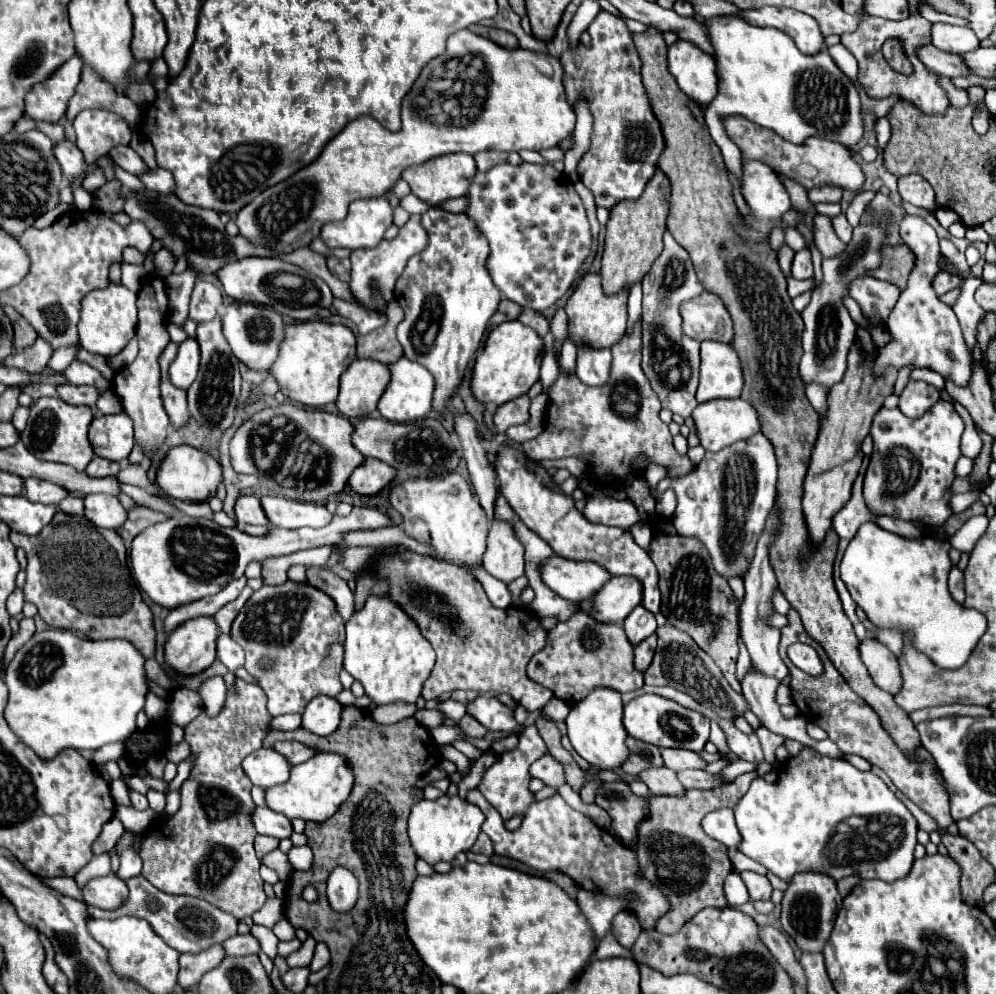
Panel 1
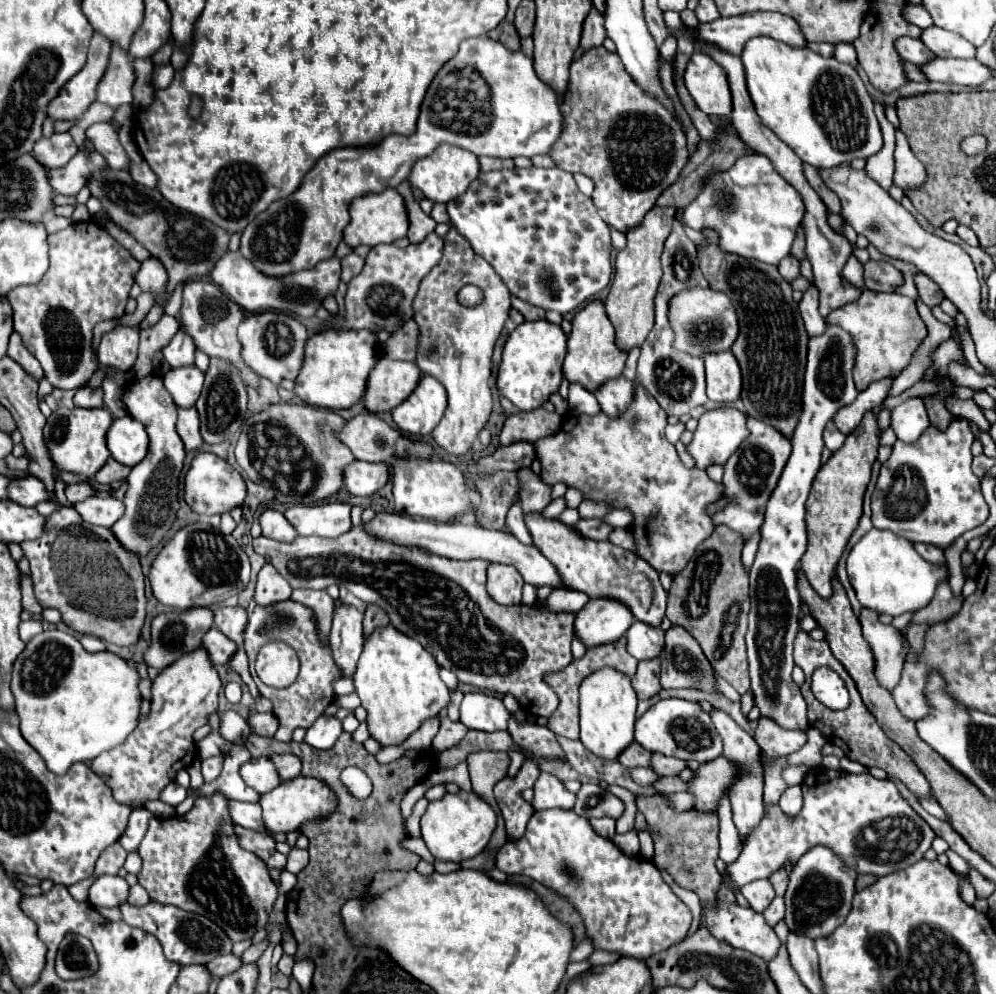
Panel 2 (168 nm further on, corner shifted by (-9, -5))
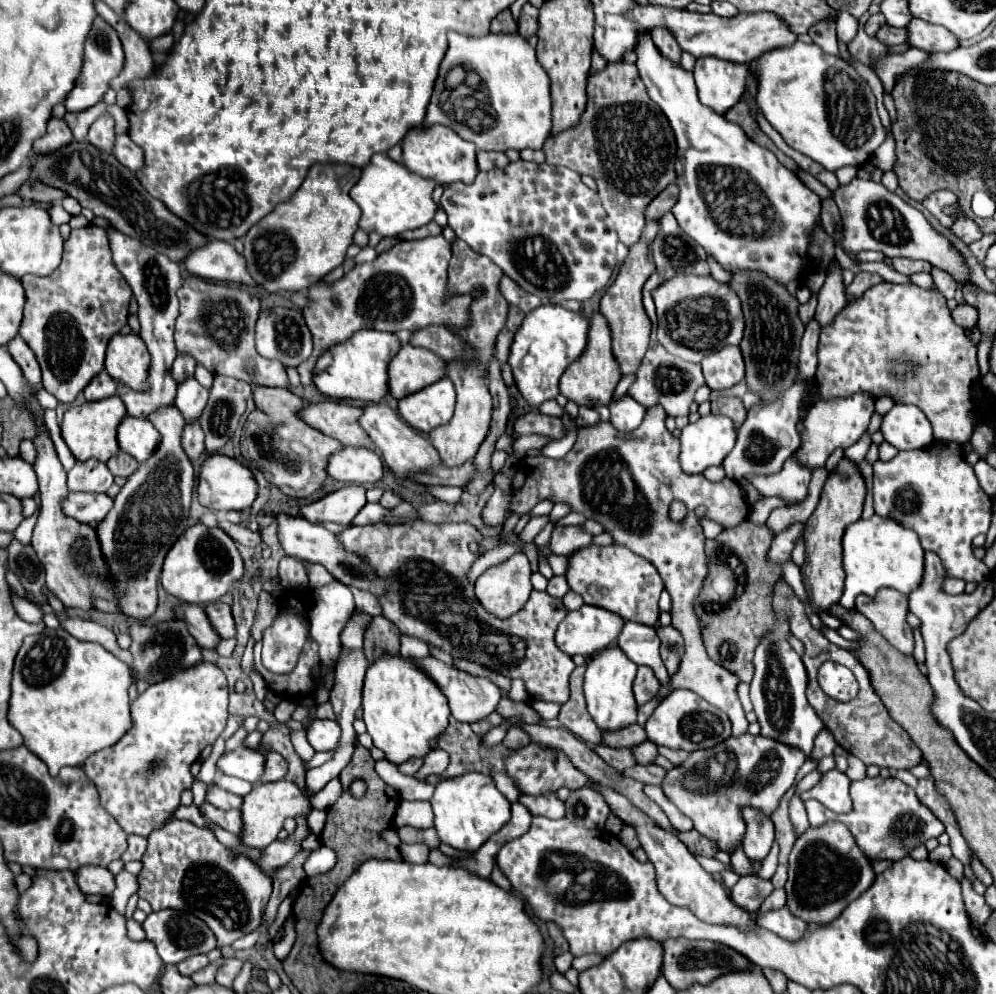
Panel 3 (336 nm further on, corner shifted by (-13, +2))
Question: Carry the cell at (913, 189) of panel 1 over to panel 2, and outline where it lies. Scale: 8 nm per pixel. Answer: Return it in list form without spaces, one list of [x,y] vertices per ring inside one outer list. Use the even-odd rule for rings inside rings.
[[[896,132],[896,150],[894,150],[894,160],[896,160],[896,172],[894,172],[894,184],[906,192],[918,190],[926,182],[926,168],[922,166],[920,160],[914,158],[910,152],[910,146],[906,142],[906,136],[902,132]]]

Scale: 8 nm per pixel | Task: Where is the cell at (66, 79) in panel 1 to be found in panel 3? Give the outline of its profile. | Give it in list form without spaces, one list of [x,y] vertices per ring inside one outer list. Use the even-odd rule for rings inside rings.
[[[96,17],[96,21],[92,23],[92,29],[86,37],[86,45],[84,45],[84,61],[82,61],[82,71],[74,83],[74,89],[68,93],[66,97],[66,109],[68,111],[86,111],[92,105],[96,105],[98,101],[102,101],[104,93],[108,91],[108,83],[110,79],[114,79],[120,69],[124,67],[124,51],[120,45],[120,39],[116,35],[116,31],[100,17]]]

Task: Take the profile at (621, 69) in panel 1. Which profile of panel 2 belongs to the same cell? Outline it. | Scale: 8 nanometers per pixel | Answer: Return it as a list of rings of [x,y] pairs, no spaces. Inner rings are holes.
[[[604,46],[586,50],[570,64],[570,82],[560,108],[564,112],[564,132],[550,152],[556,166],[572,174],[580,172],[592,178],[596,186],[594,206],[604,222],[612,224],[620,232],[626,232],[628,228],[640,224],[644,214],[656,204],[660,192],[676,182],[680,170],[688,162],[686,136],[676,116],[664,108],[664,104],[640,92],[636,80],[624,72],[620,56],[616,52],[608,52]]]

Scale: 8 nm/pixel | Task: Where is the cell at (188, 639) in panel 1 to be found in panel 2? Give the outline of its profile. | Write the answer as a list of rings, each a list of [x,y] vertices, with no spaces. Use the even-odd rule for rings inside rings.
[[[204,646],[186,652],[176,664],[170,664],[158,674],[152,682],[150,714],[146,718],[140,716],[138,728],[120,746],[92,762],[92,770],[104,778],[118,802],[142,806],[144,800],[156,800],[160,790],[174,780],[176,772],[190,766],[196,758],[192,734],[198,726],[206,724],[210,712],[218,710],[220,686],[218,672]]]

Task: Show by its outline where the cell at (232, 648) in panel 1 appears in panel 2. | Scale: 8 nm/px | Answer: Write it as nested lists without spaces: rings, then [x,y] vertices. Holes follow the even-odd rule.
[[[210,628],[206,634],[204,634],[204,640],[202,640],[204,648],[208,650],[210,658],[214,664],[228,664],[232,660],[232,656],[236,654],[238,646],[232,644],[232,640],[228,640],[220,630],[216,628]]]

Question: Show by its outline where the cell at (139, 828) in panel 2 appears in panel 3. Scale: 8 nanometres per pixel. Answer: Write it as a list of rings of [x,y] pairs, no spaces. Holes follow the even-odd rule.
[[[130,835],[128,837],[128,851],[122,855],[122,861],[140,861],[146,851],[146,837]]]

